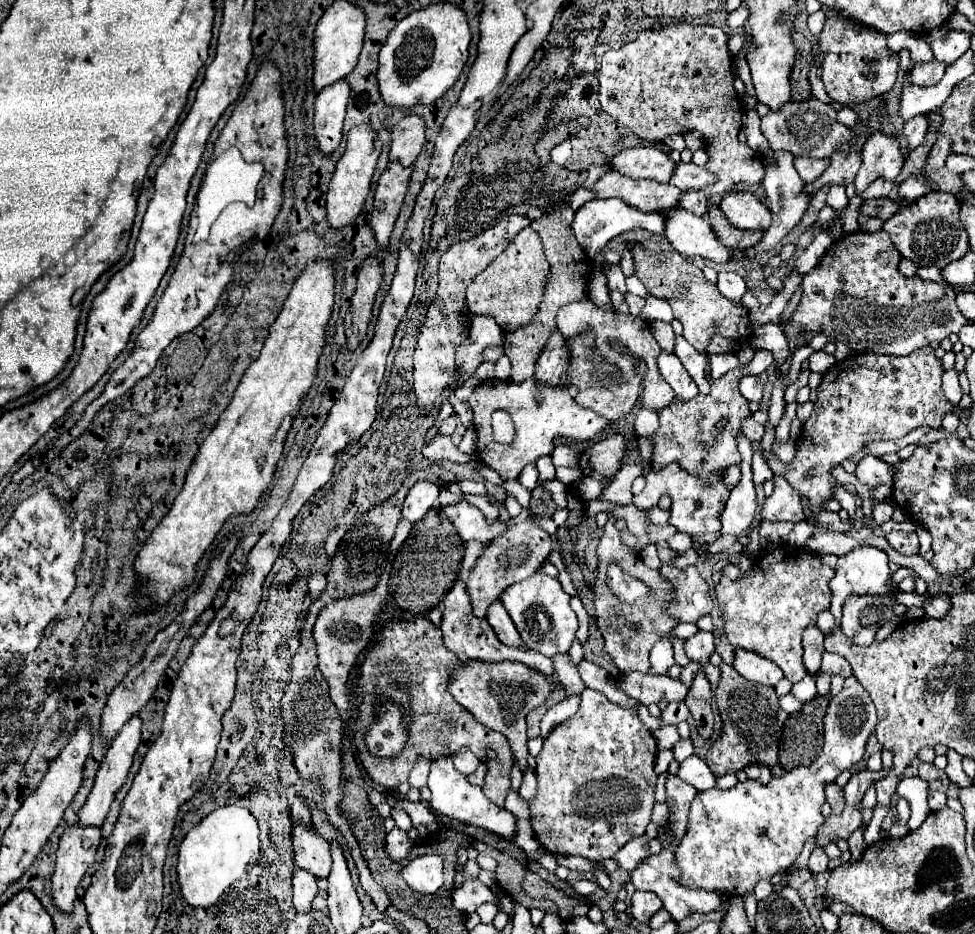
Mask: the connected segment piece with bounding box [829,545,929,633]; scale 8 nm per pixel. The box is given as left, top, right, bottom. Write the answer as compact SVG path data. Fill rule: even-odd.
M861 545L851 549L849 553L841 555L835 567L835 577L829 583L831 591L833 591L833 601L831 601L831 613L835 615L836 626L831 633L841 624L841 605L847 599L847 595L851 593L873 593L873 595L891 595L895 597L900 604L907 608L912 606L922 606L929 598L926 592L923 595L916 593L899 592L897 585L891 580L891 571L889 571L889 557L885 551L877 549L877 547L869 547L869 545Z

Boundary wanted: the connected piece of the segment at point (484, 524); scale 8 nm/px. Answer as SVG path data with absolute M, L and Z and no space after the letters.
M467 501L443 507L443 513L447 515L447 519L453 521L455 529L459 531L463 541L487 543L487 541L491 541L491 539L495 539L507 531L505 521L501 521L497 517L493 523L489 523L485 519L485 515L475 505L467 503Z

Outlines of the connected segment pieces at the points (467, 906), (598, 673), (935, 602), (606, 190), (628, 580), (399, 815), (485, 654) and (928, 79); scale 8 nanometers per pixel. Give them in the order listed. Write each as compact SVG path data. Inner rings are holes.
M477 877L463 881L463 885L453 891L453 901L455 901L455 907L461 909L463 913L473 913L481 903L487 903L487 901L499 905L495 893L489 887L485 887Z
M583 659L577 667L579 667L579 673L581 673L583 683L585 683L589 689L597 689L597 691L601 691L605 697L609 697L613 703L637 711L639 701L627 697L627 695L617 687L617 683L609 677L609 673L607 673L605 669L601 669L599 665L589 663L589 661L585 661L585 659Z
M933 595L933 597L923 605L923 609L925 609L925 613L927 613L929 617L943 617L943 615L947 615L949 607L951 607L949 595Z
M607 171L593 187L597 197L619 197L639 211L663 211L677 203L681 189L669 183L657 183L649 179L629 179L615 171Z
M611 563L607 569L607 587L621 603L627 603L627 605L633 605L637 599L647 597L651 593L641 579L627 575L617 563Z
M393 809L393 811L391 811L391 817L393 817L395 825L397 825L401 831L409 831L409 829L413 827L407 811L403 811L403 809Z
M457 581L455 587L447 593L443 599L443 621L441 621L441 631L443 631L443 641L445 647L455 653L461 659L475 659L475 661L489 661L489 663L499 663L499 661L525 661L523 657L523 647L509 647L501 643L493 631L493 627L487 621L481 621L473 615L471 605L469 605L469 595L465 591L465 583Z
M933 59L929 63L917 63L911 71L911 81L921 85L921 87L935 85L945 75L945 69L947 69L947 63L941 63L937 59Z

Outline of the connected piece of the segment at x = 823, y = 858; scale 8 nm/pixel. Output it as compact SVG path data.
M815 847L811 857L809 857L809 865L807 867L813 873L823 873L823 871L827 871L827 863L829 863L829 857L827 857L825 849L823 847Z

